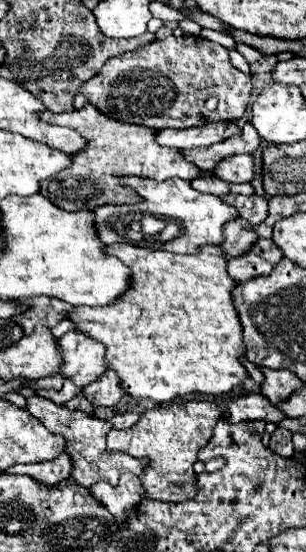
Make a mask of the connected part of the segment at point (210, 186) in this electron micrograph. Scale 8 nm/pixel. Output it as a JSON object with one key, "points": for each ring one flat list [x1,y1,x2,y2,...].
{"points":[[202,175,190,181,190,185,202,193,214,193,214,195,226,195,226,193,242,193,242,195,252,195,254,189,250,183,244,185,228,185,222,179,216,179,212,175]]}

